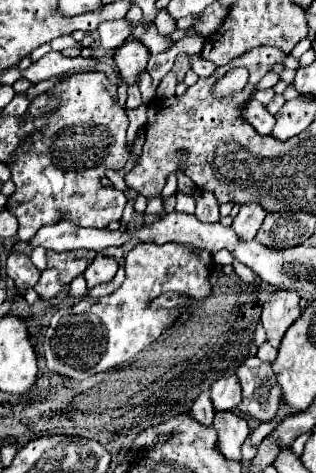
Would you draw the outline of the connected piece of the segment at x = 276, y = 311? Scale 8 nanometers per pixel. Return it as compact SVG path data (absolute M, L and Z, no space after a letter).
M274 291L262 309L262 325L272 347L280 347L280 341L288 327L300 317L300 297L290 291Z

